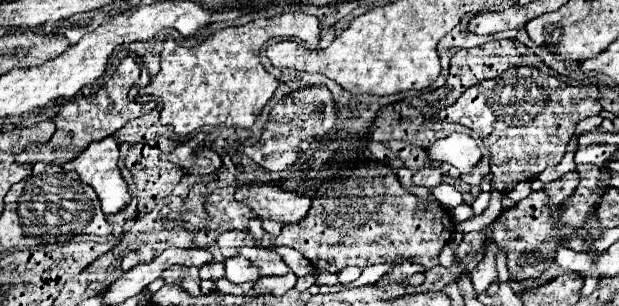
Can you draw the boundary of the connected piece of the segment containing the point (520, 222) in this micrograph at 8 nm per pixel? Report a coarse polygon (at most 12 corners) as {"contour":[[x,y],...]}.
{"contour":[[533,191],[495,221],[487,241],[507,251],[509,279],[539,277],[545,259],[521,259],[553,237],[559,207]]}

